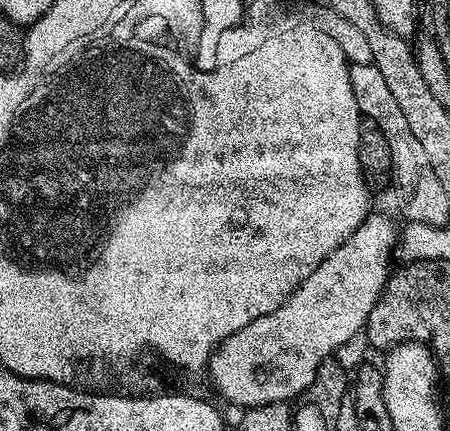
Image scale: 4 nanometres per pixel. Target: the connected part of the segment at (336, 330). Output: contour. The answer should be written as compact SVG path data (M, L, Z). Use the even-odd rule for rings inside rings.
M367 214L366 220L358 224L350 236L334 248L332 253L318 263L307 279L294 288L276 309L256 317L244 329L232 333L224 342L218 344L214 354L208 360L210 383L230 403L241 409L263 407L273 403L287 403L297 400L312 385L316 369L325 359L331 358L348 341L348 337L359 334L365 328L368 317L386 287L386 281L392 274L390 254L395 254L400 231L386 215Z

